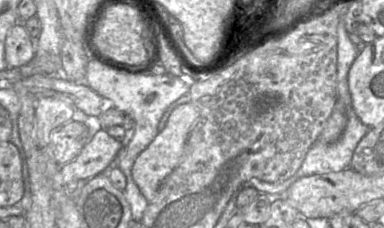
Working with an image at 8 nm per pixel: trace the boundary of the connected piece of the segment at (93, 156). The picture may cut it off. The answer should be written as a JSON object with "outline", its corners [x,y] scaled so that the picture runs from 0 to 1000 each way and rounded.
{"outline":[[[266,557],[237,583],[208,675],[156,732],[164,803],[172,811],[190,789],[232,789],[268,759],[318,645],[318,623],[289,601]]]}

